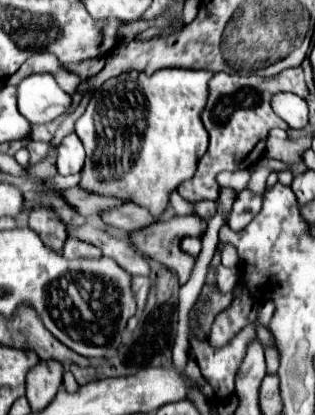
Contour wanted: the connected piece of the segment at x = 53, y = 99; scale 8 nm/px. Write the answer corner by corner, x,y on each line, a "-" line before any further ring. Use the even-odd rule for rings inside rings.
49,73
29,75
19,83
19,111
33,125
47,125
63,115
73,97
65,93

